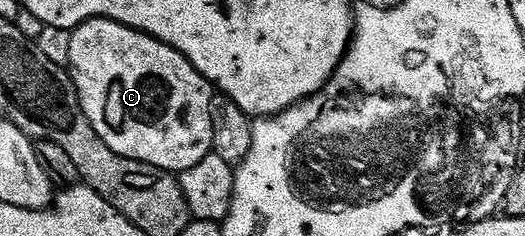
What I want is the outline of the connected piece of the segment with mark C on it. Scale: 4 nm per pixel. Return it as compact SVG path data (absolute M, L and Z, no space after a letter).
M87 20L72 31L71 37L73 43L69 45L67 68L79 96L79 105L109 150L172 174L189 170L197 166L201 158L212 155L213 86L191 65L185 54L149 34L112 20Z

